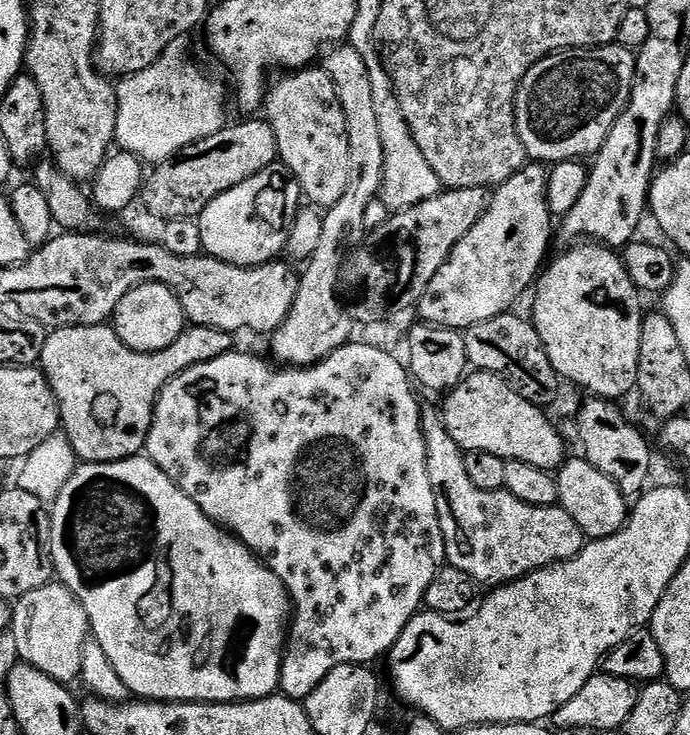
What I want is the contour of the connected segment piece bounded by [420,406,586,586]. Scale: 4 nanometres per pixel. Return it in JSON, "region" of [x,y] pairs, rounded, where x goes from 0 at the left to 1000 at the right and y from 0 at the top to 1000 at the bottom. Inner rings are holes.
{"region":[[[610,554],[609,578],[617,601],[617,639],[623,639],[623,663],[629,665],[635,710],[641,716],[643,755],[654,771],[681,781],[681,786],[688,789],[691,796],[723,797],[754,789],[783,773],[797,771],[799,767],[816,767],[819,762],[832,759],[842,751],[849,739],[848,727],[838,710],[832,710],[832,705],[820,699],[817,691],[768,688],[762,683],[751,683],[751,678],[745,678],[738,669],[693,667],[693,661],[681,656],[675,645],[674,614],[664,607],[664,601],[658,601],[658,596],[652,596],[652,585],[646,585],[646,574],[636,554]]]}

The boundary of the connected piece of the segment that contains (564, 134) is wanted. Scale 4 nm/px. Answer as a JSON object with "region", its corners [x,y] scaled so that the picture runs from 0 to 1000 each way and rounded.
{"region":[[[897,57],[874,60],[870,65],[823,65],[819,71],[799,71],[796,76],[786,79],[774,90],[768,90],[762,106],[757,106],[757,112],[751,117],[751,128],[748,129],[748,170],[751,171],[751,188],[757,188],[757,199],[765,205],[767,214],[770,214],[772,219],[787,220],[794,226],[809,224],[816,218],[845,219],[848,216],[846,212],[852,212],[851,215],[862,214],[864,208],[870,205],[872,193],[878,193],[878,182],[884,182],[884,171],[890,171],[896,155],[901,155],[901,150],[913,133],[920,94],[922,78],[917,67],[903,65]]]}

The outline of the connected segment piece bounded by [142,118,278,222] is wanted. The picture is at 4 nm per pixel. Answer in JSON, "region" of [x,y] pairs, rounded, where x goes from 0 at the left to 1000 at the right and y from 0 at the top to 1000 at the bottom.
{"region":[[[354,161],[349,169],[332,167],[316,182],[264,203],[257,212],[230,219],[206,257],[206,276],[219,290],[245,302],[271,294],[284,297],[319,264],[367,242],[401,218],[403,188],[397,188],[393,169],[383,161]]]}

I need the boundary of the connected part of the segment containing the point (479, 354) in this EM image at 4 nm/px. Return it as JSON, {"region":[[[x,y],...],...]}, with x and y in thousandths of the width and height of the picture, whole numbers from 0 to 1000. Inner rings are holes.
{"region":[[[748,429],[704,433],[704,438],[683,441],[680,446],[671,448],[680,497],[697,506],[713,506],[725,512],[746,533],[757,536],[762,547],[796,552],[804,547],[812,533],[813,514],[803,503],[770,434],[759,431],[758,435]]]}

